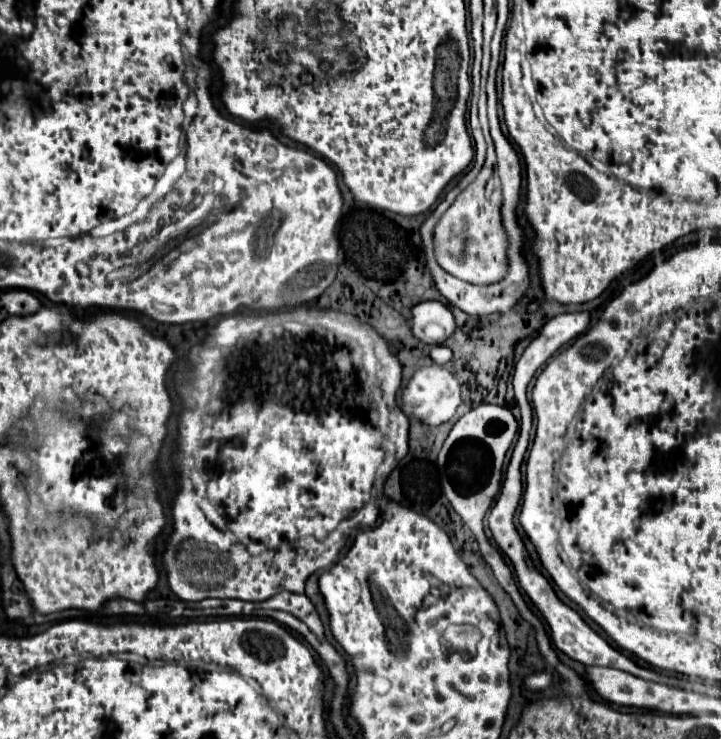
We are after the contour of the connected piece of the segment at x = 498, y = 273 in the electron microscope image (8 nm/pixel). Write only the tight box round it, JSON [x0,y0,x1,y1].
[434,23,510,285]

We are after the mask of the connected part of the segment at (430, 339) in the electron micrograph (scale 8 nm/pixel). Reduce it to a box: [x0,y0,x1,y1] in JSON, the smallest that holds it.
[412,301,456,345]

